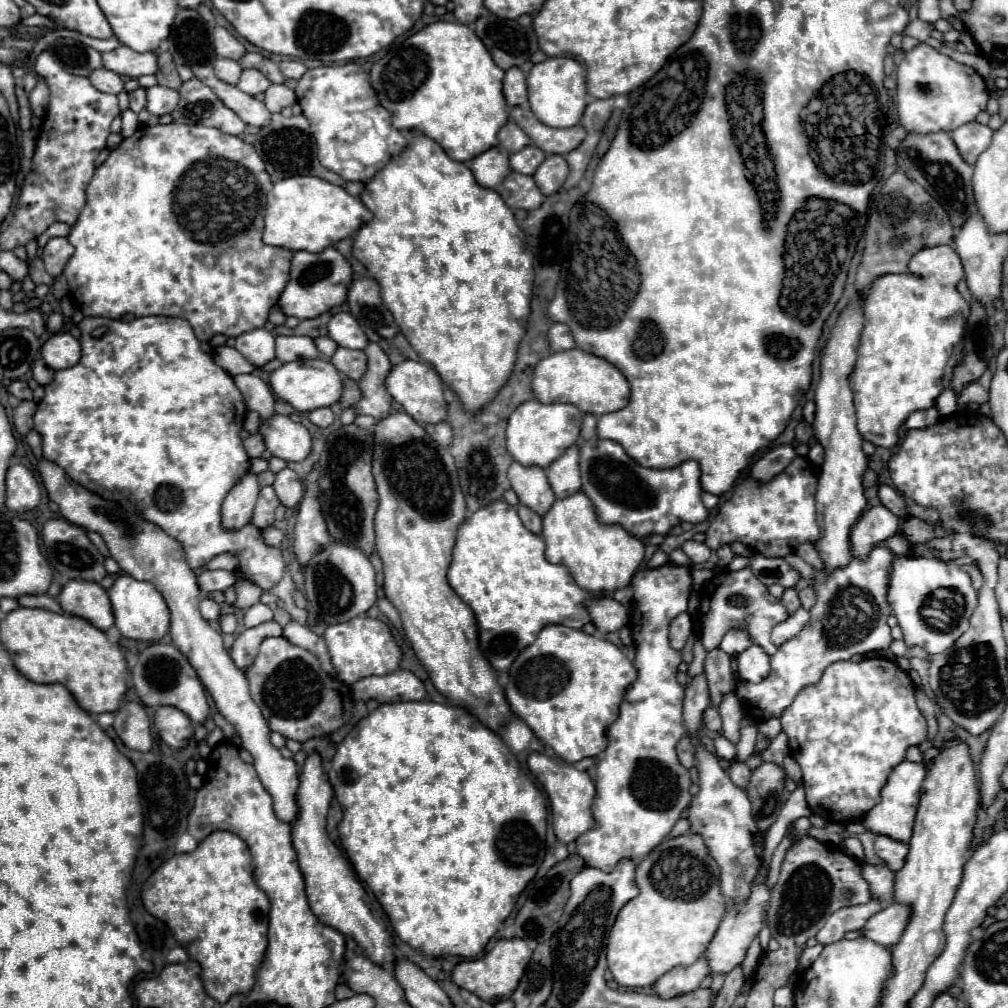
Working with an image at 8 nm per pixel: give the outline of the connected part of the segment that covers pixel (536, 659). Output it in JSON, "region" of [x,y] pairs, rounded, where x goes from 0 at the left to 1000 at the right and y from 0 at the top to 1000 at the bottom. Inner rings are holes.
{"region":[[[542,620],[532,636],[510,656],[502,693],[508,705],[554,751],[571,757],[601,743],[601,723],[613,711],[621,684],[631,676],[625,654],[605,636],[565,624]]]}

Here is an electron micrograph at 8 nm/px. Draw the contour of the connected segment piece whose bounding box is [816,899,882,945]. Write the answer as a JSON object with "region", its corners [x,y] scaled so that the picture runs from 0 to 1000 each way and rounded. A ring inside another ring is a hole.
{"region":[[[869,892],[861,894],[859,898],[835,900],[821,910],[819,918],[810,926],[810,934],[813,938],[819,938],[819,936],[827,936],[827,934],[835,932],[841,924],[851,924],[873,902],[875,902],[875,896],[871,896]]]}

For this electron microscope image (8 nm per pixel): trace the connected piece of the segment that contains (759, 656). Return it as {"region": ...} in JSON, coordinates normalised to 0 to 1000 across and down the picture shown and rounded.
{"region":[[[746,640],[732,650],[732,670],[736,676],[754,678],[762,668],[764,668],[762,650],[754,642]]]}

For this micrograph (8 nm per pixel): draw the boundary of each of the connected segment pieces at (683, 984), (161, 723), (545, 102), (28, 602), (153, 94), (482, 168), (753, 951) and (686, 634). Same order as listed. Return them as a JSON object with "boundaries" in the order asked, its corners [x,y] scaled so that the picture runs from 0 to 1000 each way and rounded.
{"boundaries":[[[[694,949],[692,953],[688,953],[683,959],[669,959],[667,963],[663,963],[661,967],[657,967],[651,973],[651,977],[649,977],[651,987],[657,991],[663,991],[663,989],[685,985],[694,979],[694,973],[700,967],[704,967],[704,959],[698,949]]],[[[159,701],[153,709],[153,719],[163,737],[171,743],[181,743],[192,731],[192,719],[175,701]]],[[[546,57],[524,72],[524,100],[530,114],[546,126],[569,126],[581,108],[581,68],[567,57]]],[[[22,590],[22,592],[18,592],[18,598],[20,598],[20,602],[38,602],[38,604],[62,608],[56,594],[48,592],[48,590]]],[[[153,84],[153,86],[147,88],[145,108],[153,114],[165,114],[165,112],[173,110],[173,106],[177,104],[177,98],[179,98],[177,90],[161,86],[161,84]]],[[[488,146],[480,150],[478,154],[470,156],[466,160],[466,168],[474,180],[474,184],[482,188],[492,188],[506,172],[506,162],[504,162],[506,152],[498,150],[498,146]]],[[[748,932],[748,936],[744,938],[744,941],[742,941],[742,945],[740,945],[740,951],[736,953],[736,961],[738,961],[738,969],[740,969],[740,971],[748,967],[754,949],[756,949],[756,941],[754,941],[752,932]]],[[[675,608],[673,612],[667,614],[665,618],[665,640],[669,644],[677,644],[679,638],[685,634],[688,626],[688,620],[687,620],[687,612],[683,608]]]]}

